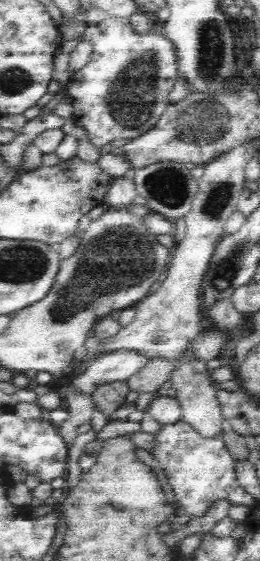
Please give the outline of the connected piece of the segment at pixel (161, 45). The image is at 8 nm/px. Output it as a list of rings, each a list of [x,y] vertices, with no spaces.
[[[108,17],[97,25],[88,25],[84,39],[91,44],[91,56],[87,64],[74,73],[73,79],[66,84],[66,100],[73,106],[72,124],[81,127],[86,137],[97,147],[103,148],[121,139],[135,140],[150,131],[171,104],[169,94],[179,76],[179,58],[176,45],[167,39],[163,25],[151,21],[146,33],[135,32],[127,17]]]

